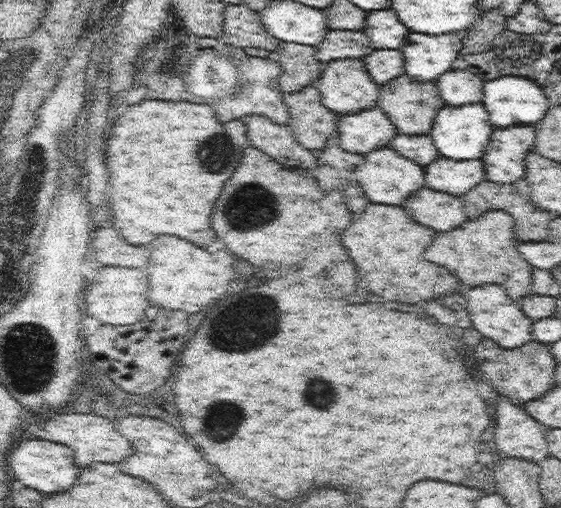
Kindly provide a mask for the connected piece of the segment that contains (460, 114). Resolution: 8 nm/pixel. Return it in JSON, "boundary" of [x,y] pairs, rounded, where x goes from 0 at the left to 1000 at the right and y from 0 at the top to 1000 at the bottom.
{"boundary":[[[859,203],[834,205],[824,213],[797,207],[777,226],[768,266],[788,309],[822,317],[845,315],[863,307],[884,252],[877,248],[872,220]]]}

